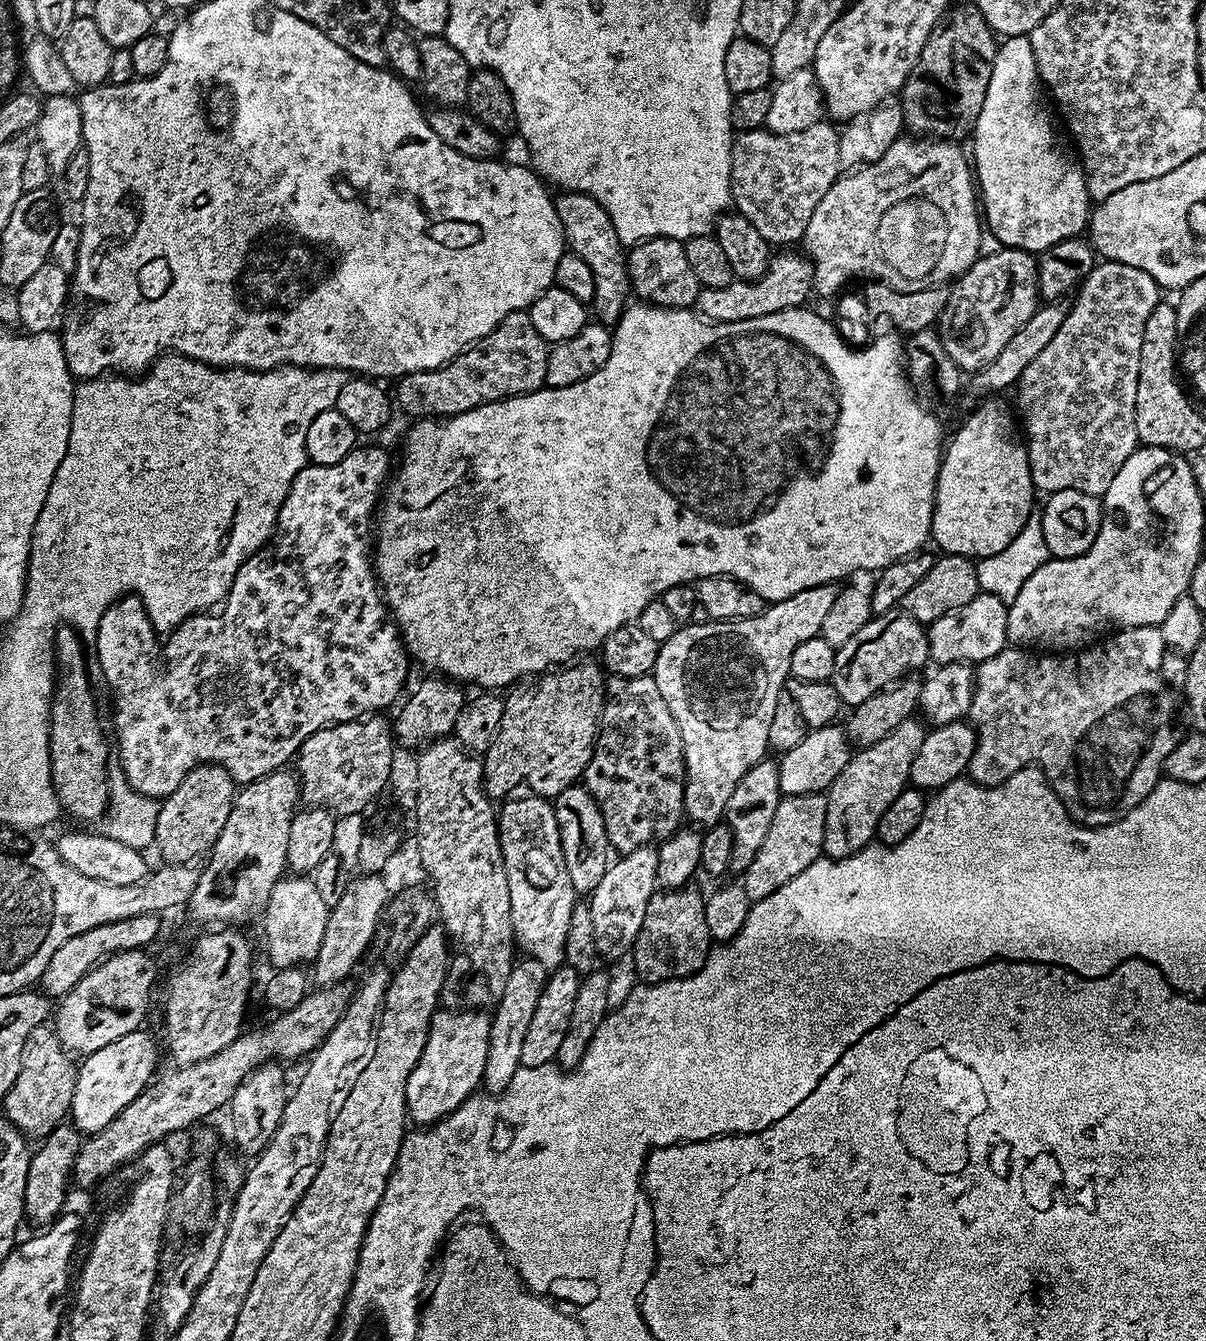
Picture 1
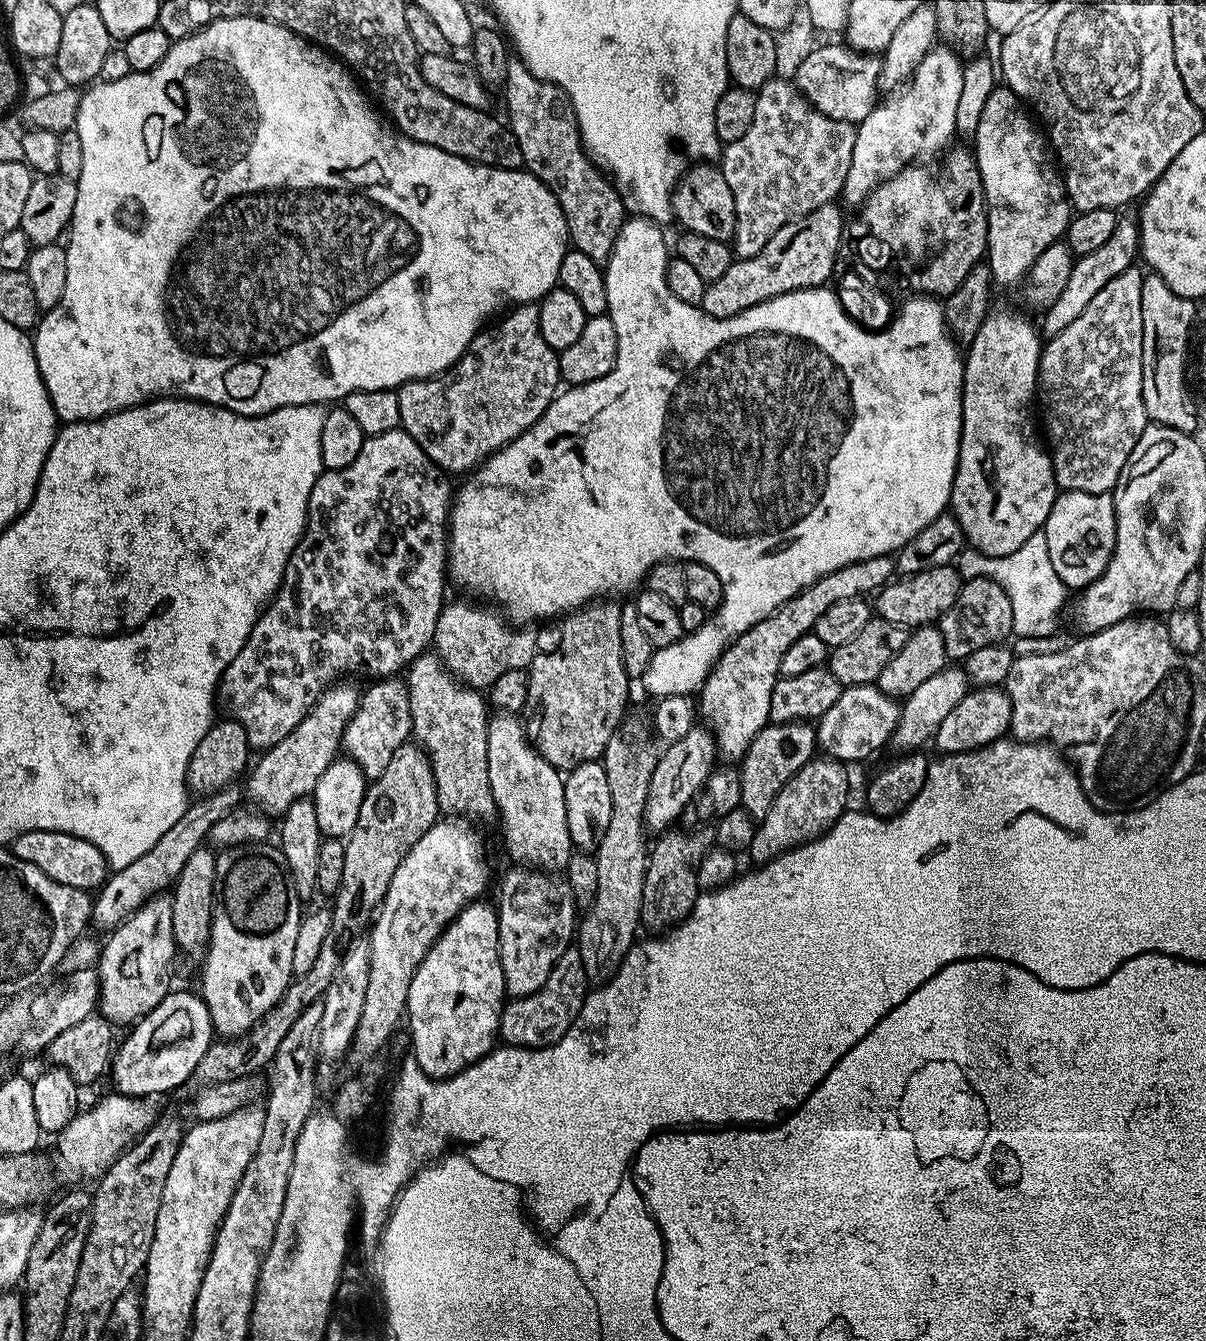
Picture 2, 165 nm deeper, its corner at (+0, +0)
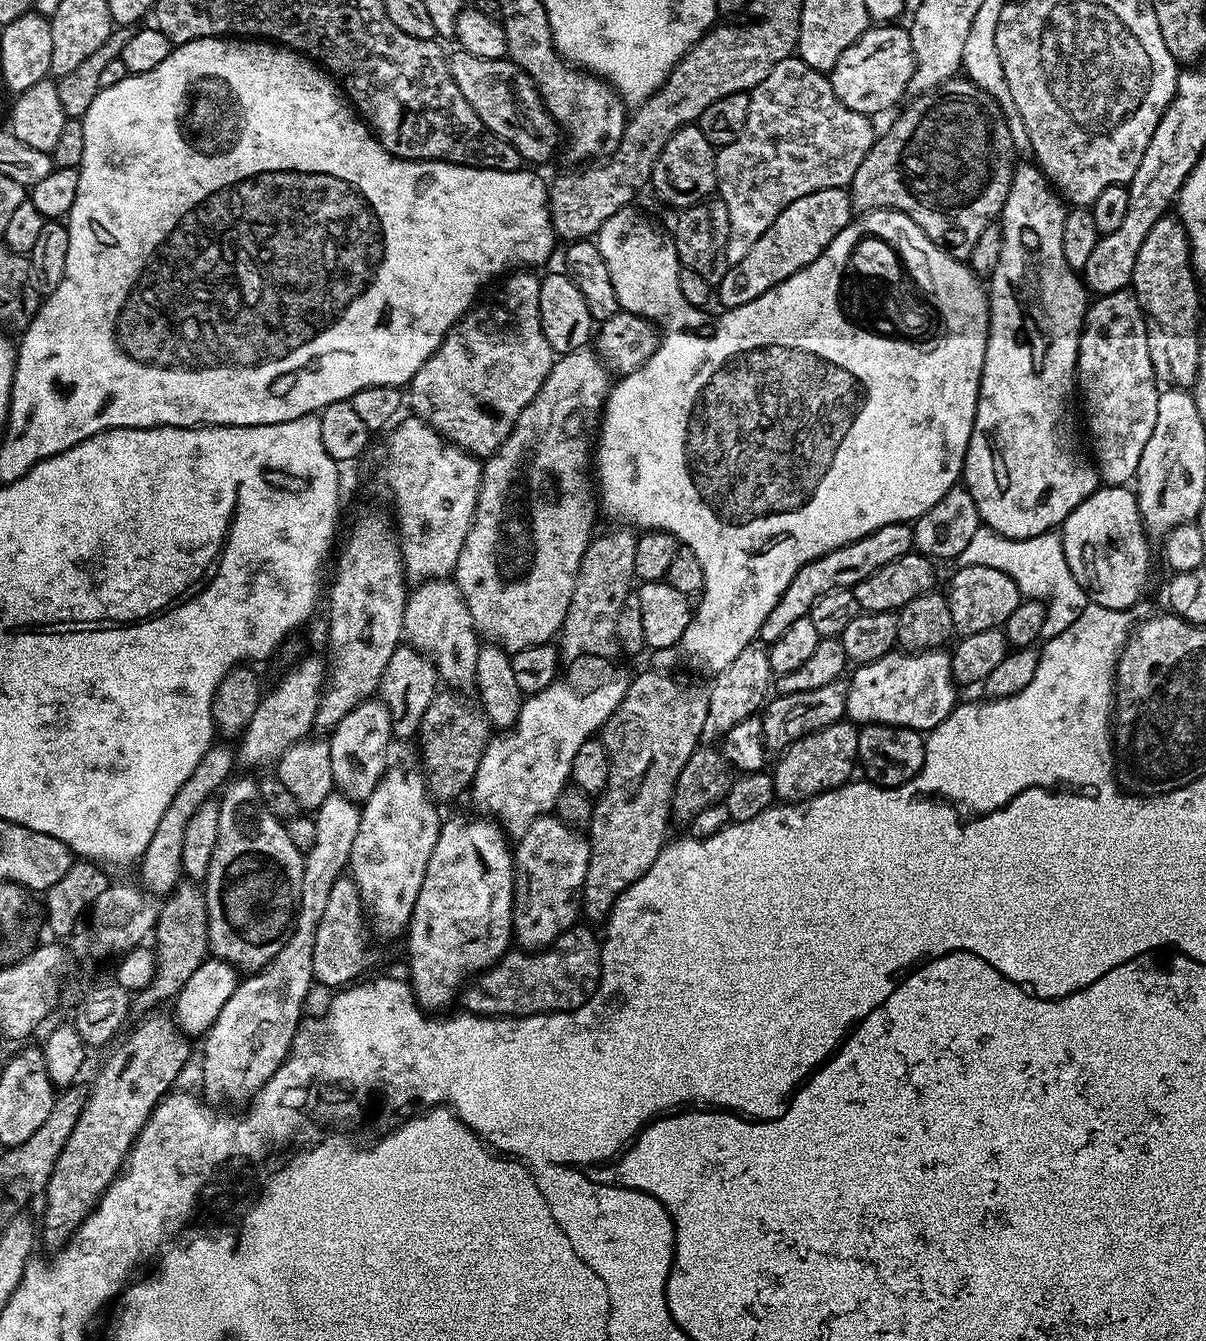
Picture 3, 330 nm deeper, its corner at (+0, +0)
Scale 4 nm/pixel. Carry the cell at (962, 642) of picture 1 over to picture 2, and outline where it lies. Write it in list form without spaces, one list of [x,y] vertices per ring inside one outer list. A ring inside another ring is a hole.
[[[985,576],[964,580],[954,606],[950,606],[950,610],[946,610],[946,614],[940,617],[938,627],[942,642],[946,642],[949,661],[962,662],[974,654],[974,650],[1007,641],[1007,636],[1013,635],[1010,598],[1006,598],[1006,590],[1002,590],[998,582],[988,580]]]

